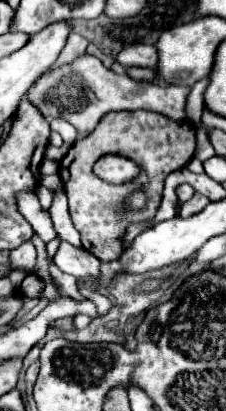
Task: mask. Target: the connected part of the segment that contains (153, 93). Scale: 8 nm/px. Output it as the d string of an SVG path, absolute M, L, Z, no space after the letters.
M82 55L74 63L56 69L54 73L44 73L28 91L26 99L32 101L40 113L52 121L56 117L66 119L78 129L78 139L90 135L98 121L104 117L102 109L110 111L156 111L172 121L186 121L186 97L190 89L178 85L152 85L152 83L138 83L128 75L118 75L112 69L106 69L100 59L92 55Z

